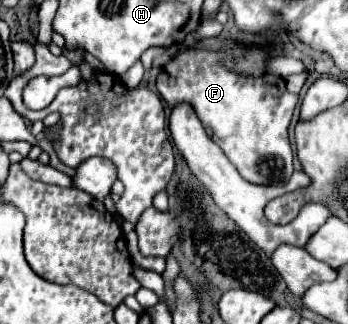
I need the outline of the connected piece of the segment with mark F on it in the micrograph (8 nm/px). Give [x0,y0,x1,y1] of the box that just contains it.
[157,49,297,185]

